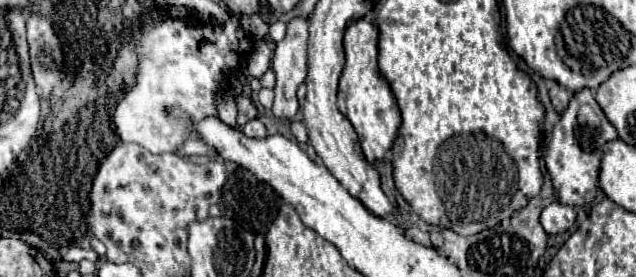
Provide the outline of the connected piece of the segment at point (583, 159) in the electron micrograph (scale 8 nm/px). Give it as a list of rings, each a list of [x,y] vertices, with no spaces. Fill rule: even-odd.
[[[582,89],[580,93],[576,93],[572,101],[578,101],[578,103],[570,103],[568,109],[562,113],[560,121],[554,125],[554,135],[544,161],[552,177],[552,185],[558,201],[570,207],[582,207],[582,205],[590,205],[598,193],[598,173],[600,173],[600,161],[604,155],[604,145],[606,141],[618,139],[618,135],[616,135],[616,129],[606,119],[606,115],[602,113],[590,89]],[[582,105],[588,105],[596,113],[598,117],[596,125],[588,125],[588,121],[578,119],[578,111]]]

